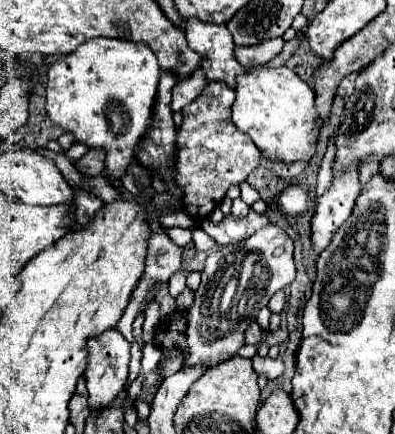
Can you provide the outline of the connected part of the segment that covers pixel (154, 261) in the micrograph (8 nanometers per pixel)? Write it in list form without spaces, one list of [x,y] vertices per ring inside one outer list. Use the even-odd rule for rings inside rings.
[[[151,233],[151,237],[149,237],[149,253],[147,253],[147,263],[145,263],[145,273],[143,273],[141,281],[137,283],[137,289],[133,291],[133,297],[131,297],[131,301],[129,301],[129,305],[127,305],[127,309],[125,309],[123,317],[121,317],[121,321],[117,323],[117,329],[121,331],[121,335],[123,335],[123,337],[133,337],[133,333],[131,333],[131,325],[133,325],[135,317],[139,315],[139,307],[141,307],[141,303],[145,301],[147,291],[154,293],[154,301],[161,304],[162,310],[160,310],[159,322],[165,320],[167,317],[169,318],[170,315],[177,310],[175,299],[169,294],[168,281],[169,277],[171,277],[171,275],[173,275],[179,267],[181,267],[181,247],[177,247],[177,245],[175,245],[175,243],[173,243],[167,235]]]

